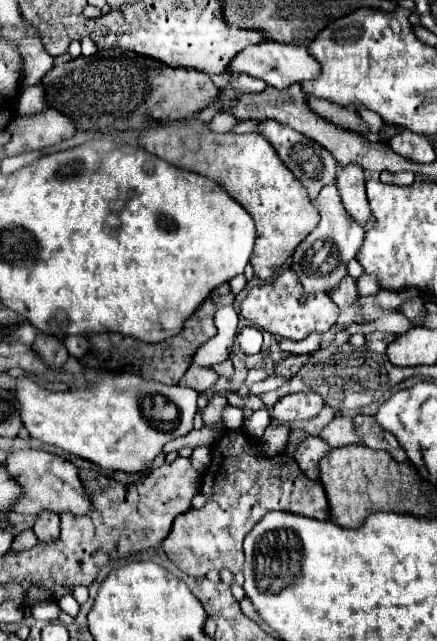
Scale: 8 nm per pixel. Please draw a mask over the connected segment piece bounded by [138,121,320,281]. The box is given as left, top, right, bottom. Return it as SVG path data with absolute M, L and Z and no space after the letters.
M170 121L148 127L140 139L140 147L164 157L164 161L206 175L218 183L232 199L236 199L256 223L256 243L250 257L256 277L270 279L296 247L314 231L320 213L306 193L306 187L280 161L272 145L260 133L212 133L202 121Z

